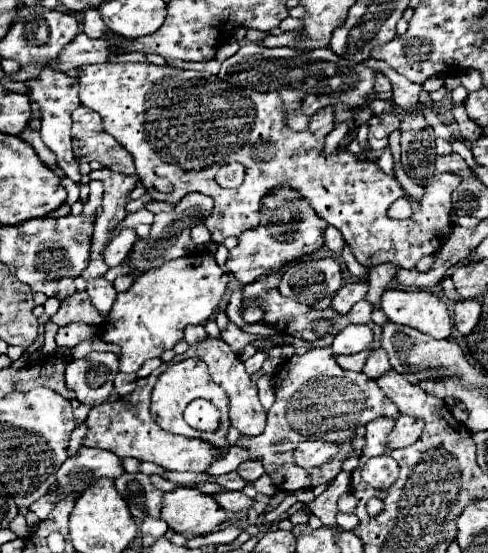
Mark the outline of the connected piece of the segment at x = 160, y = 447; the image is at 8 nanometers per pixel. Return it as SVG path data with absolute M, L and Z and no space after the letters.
M149 376L149 382L145 386L137 386L135 392L127 394L125 398L91 408L85 420L87 434L83 438L82 445L111 450L119 458L131 456L137 458L139 462L155 462L157 466L175 472L203 472L211 462L223 458L225 454L219 454L219 450L209 442L177 436L159 428L159 424L149 414L149 396L155 386L155 380L157 376Z

